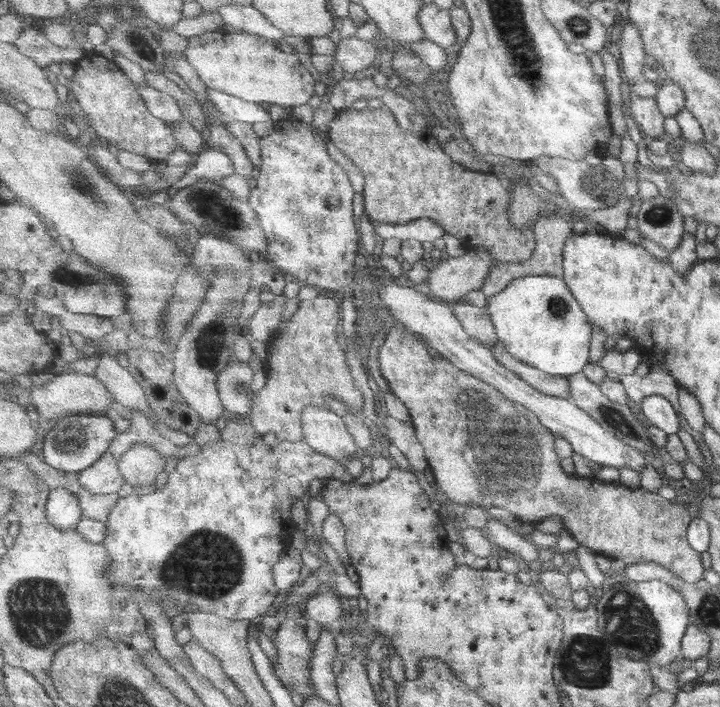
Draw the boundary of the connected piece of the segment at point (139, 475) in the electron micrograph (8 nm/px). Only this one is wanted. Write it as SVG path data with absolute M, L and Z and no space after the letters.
M136 443L118 462L119 470L126 483L134 489L154 486L157 474L165 471L167 462L159 451L146 443Z

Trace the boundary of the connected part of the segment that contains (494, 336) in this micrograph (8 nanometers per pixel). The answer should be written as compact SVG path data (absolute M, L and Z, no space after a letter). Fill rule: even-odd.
M462 302L454 303L453 308L457 318L460 318L464 329L473 338L481 341L489 348L500 342L492 316L487 307L479 308Z

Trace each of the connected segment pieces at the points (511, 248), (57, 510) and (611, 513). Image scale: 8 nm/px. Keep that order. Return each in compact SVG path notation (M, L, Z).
M387 106L366 107L355 110L350 107L337 111L329 123L329 138L367 178L367 194L363 194L365 213L369 220L387 224L407 224L418 218L430 218L439 223L447 233L460 238L469 248L485 247L494 259L503 262L525 262L531 260L537 247L534 222L528 222L524 230L514 226L511 221L512 192L514 183L508 176L495 175L492 172L472 171L456 163L439 145L436 136L429 128L420 131L408 131L399 126L393 111Z
M66 488L52 489L46 504L46 515L51 524L63 531L76 530L84 517L80 498Z
M399 325L398 328L387 330L384 343L379 347L378 351L379 367L383 377L387 380L387 384L389 384L391 393L402 401L410 413L411 422L413 426L415 426L417 437L426 451L428 465L430 466L428 475L431 477L432 481L446 493L446 496L452 502L466 504L468 506L483 507L484 509L487 509L489 506L499 506L516 514L522 522L530 522L534 525L548 516L559 515L564 520L565 530L573 536L578 544L591 548L595 553L608 556L611 559L617 558L617 560L622 560L632 565L642 562L654 562L659 566L665 567L683 582L692 583L702 579L703 566L701 566L701 562L699 562L699 553L697 551L693 552L692 548L688 546L687 524L689 524L689 516L687 516L687 510L683 508L683 505L679 506L679 504L673 504L673 500L663 500L656 492L645 490L641 486L637 489L633 489L620 482L605 483L595 477L569 477L569 475L565 473L565 470L561 468L561 462L559 462L560 455L557 454L556 451L554 435L531 410L528 410L527 407L522 406L519 402L514 402L513 399L505 397L501 391L498 391L492 384L485 382L484 379L477 378L457 368L449 359L444 358L442 355L437 359L433 358L433 356L431 356L432 351L427 349L427 343L425 345L425 342L419 341L418 337L419 336L410 328L402 325Z

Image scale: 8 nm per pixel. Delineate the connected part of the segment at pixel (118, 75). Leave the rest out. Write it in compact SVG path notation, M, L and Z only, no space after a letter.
M86 52L85 56L76 62L76 71L70 79L68 87L71 98L77 100L87 117L92 121L92 126L96 133L105 143L116 144L120 149L136 152L146 156L149 160L156 162L167 160L172 152L183 150L180 142L174 135L174 128L148 109L147 103L141 96L137 84L133 83L125 72L114 61L104 58L102 55L96 55Z

